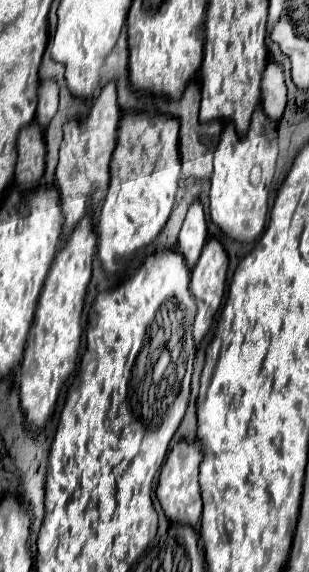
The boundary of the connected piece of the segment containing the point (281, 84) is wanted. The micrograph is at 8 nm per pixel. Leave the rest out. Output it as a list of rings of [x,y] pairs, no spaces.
[[[271,61],[267,65],[263,73],[263,81],[261,81],[261,99],[263,99],[265,115],[277,123],[287,105],[287,85],[285,85],[283,69],[279,63]]]

